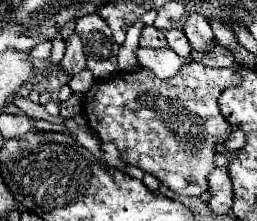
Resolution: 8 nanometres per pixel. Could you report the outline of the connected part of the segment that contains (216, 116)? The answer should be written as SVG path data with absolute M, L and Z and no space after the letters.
M197 62L183 64L173 78L159 80L153 72L145 68L135 72L119 72L111 80L99 80L85 94L85 116L87 124L99 138L115 142L121 154L121 162L127 166L137 166L143 172L153 174L173 192L183 196L201 196L207 192L207 174L215 168L215 144L223 144L233 132L231 124L223 120L219 112L217 98L231 84L241 84L241 76L229 68L207 68Z

